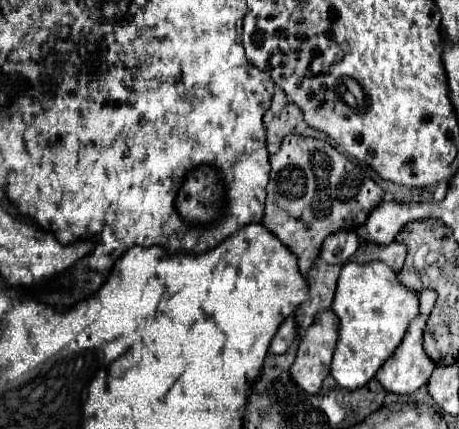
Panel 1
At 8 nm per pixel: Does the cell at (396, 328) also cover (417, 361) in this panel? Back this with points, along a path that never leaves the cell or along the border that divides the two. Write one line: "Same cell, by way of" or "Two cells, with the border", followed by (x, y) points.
Two cells, with the border (375, 378), (378, 369), (381, 369), (384, 361), (394, 354), (398, 345), (404, 340), (412, 321), (415, 321), (421, 315), (419, 292)

